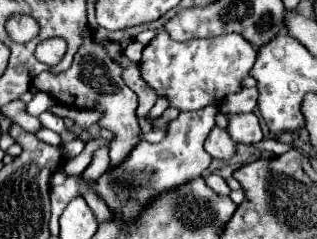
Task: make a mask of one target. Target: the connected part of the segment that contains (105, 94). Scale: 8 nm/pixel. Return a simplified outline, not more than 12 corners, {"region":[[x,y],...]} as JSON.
{"region":[[84,31],[68,71],[36,89],[56,103],[102,111],[115,135],[110,167],[138,143],[136,93],[116,59]]}

